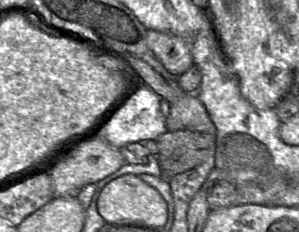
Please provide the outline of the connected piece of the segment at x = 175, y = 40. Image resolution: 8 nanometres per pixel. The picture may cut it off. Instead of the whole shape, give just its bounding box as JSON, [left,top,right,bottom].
[146,29,193,76]

